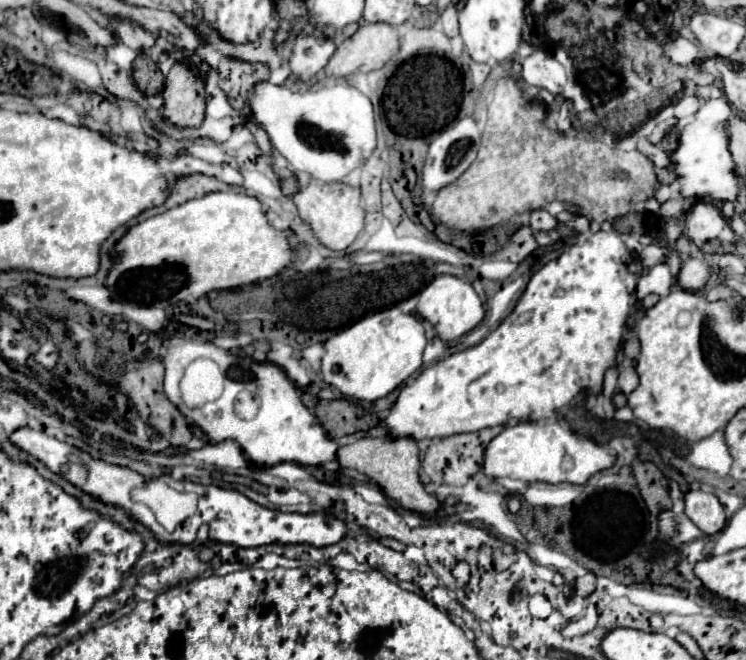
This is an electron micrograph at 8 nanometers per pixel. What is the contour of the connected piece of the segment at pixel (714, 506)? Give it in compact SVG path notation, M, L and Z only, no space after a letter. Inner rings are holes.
M691 490L685 494L685 514L705 534L717 534L727 522L725 508L717 496L703 490Z

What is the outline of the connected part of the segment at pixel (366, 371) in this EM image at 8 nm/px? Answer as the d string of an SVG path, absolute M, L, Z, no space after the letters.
M397 306L371 314L353 326L331 336L325 346L321 364L323 380L341 394L357 400L379 400L399 388L417 368L427 344L425 328L413 314L403 314Z

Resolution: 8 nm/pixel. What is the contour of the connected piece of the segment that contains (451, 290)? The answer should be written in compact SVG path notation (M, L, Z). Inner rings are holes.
M435 276L433 282L423 288L417 302L417 312L433 326L441 340L457 340L485 318L485 308L475 288L471 282L465 282L457 276Z

